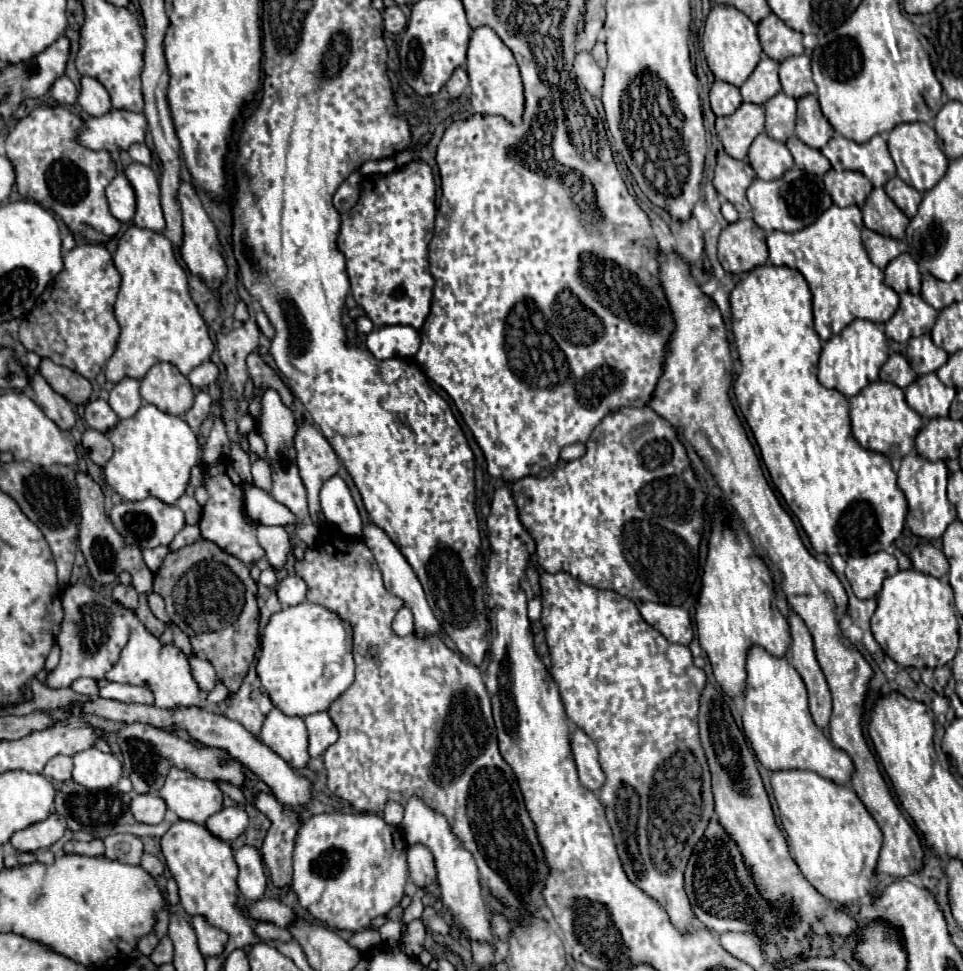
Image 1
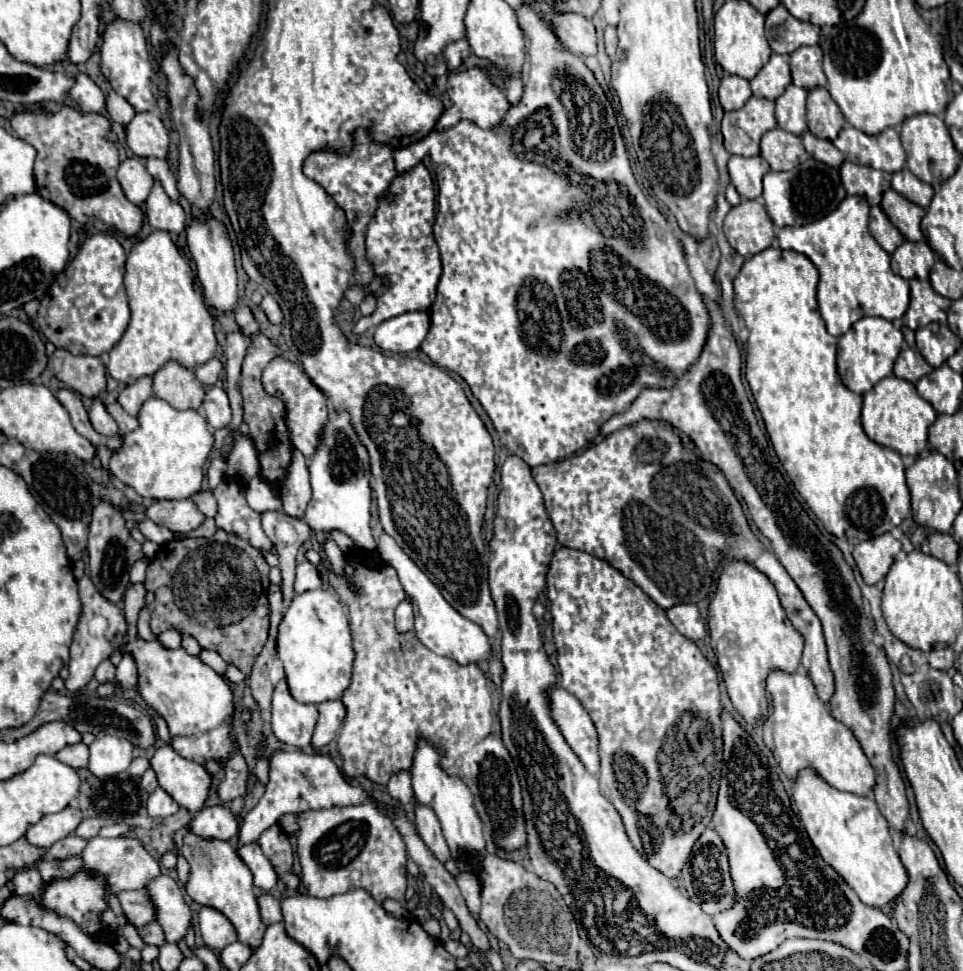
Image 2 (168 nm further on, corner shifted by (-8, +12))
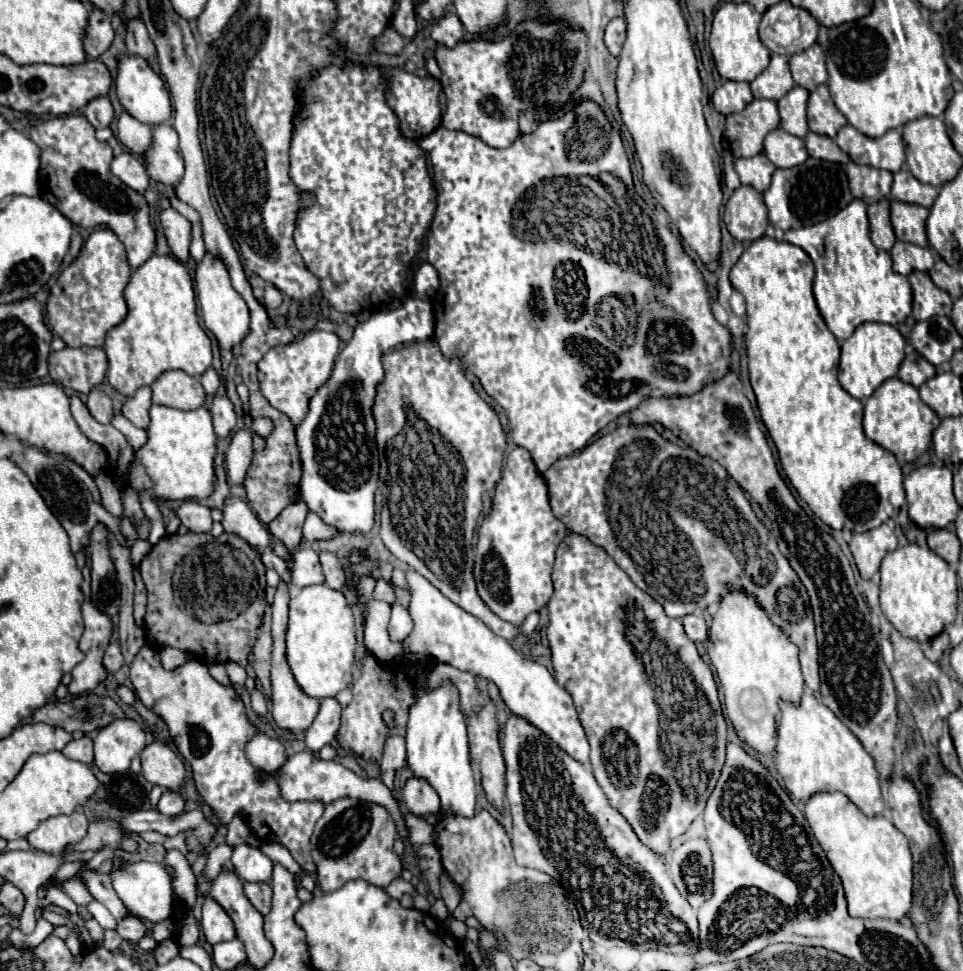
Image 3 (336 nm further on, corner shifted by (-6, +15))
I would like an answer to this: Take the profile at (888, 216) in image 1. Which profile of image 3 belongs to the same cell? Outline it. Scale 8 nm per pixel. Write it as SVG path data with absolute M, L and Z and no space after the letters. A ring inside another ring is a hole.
M892 201L892 227L900 241L914 243L920 247L930 247L926 237L926 219L928 209L910 203Z

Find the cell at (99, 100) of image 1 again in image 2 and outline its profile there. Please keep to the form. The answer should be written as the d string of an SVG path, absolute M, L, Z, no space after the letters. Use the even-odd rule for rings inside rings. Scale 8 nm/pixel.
M110 90L106 94L106 112L110 114L112 122L118 122L122 126L126 126L136 114L134 108L122 96L118 96L118 92L114 92L114 90Z

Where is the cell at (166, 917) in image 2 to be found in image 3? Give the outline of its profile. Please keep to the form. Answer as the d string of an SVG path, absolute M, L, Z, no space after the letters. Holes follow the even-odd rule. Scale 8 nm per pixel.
M138 861L138 863L122 863L120 867L114 867L110 873L112 887L118 893L120 901L126 905L130 915L136 915L140 919L146 919L150 923L164 921L172 917L172 883L166 873L166 869L158 863L148 863L148 861Z

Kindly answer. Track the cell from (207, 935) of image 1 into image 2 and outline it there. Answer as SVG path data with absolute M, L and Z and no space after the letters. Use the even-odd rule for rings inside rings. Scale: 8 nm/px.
M202 908L198 914L198 924L200 924L204 944L212 950L222 950L228 944L236 942L234 926L226 916L222 916L222 912L214 908Z

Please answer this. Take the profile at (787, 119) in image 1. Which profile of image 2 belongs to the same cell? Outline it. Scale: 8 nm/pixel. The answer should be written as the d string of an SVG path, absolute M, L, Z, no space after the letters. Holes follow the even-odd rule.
M790 84L776 100L778 126L792 134L802 134L806 126L806 90Z

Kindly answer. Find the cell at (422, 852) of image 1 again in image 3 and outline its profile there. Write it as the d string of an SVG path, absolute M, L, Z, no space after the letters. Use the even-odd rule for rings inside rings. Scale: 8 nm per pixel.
M410 777L406 781L406 785L402 787L402 795L404 795L406 807L418 817L440 811L438 793L432 789L432 785L428 781L424 781L420 777Z

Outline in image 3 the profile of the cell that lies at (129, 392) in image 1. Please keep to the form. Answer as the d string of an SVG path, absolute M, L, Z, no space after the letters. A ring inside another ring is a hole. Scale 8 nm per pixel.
M142 387L132 399L128 399L122 407L122 415L132 421L140 429L148 429L148 411L152 405L152 391L148 387Z

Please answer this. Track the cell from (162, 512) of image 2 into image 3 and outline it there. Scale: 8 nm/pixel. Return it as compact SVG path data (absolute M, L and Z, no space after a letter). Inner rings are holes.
M184 501L176 513L182 525L186 525L192 533L210 533L212 529L210 509L200 505L198 501Z

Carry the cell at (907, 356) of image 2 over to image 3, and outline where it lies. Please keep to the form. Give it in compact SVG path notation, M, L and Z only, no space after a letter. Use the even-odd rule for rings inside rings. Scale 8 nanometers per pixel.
M916 351L906 355L906 359L902 361L900 371L898 371L898 377L904 383L910 383L914 387L924 385L924 381L932 379L934 375L936 375L936 367L932 363L928 363L924 357L920 357L920 353L916 353Z

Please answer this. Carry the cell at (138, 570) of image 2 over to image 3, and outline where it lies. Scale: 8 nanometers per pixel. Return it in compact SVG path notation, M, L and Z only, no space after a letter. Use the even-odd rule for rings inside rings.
M138 539L138 541L136 541L136 545L130 549L130 553L132 553L132 563L134 563L134 565L138 565L138 563L142 561L142 557L150 551L150 547L152 547L152 545L150 545L148 541Z

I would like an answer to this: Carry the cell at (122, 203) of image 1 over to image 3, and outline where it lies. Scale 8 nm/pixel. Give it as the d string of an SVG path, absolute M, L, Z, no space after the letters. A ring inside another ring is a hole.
M122 151L120 155L116 155L110 169L122 183L132 187L134 191L138 191L138 193L146 191L150 177L144 169L144 163L140 159L136 159L132 153Z

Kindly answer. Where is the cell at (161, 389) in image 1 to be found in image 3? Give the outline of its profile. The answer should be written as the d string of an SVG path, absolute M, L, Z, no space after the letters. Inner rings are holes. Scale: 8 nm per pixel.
M166 371L152 385L152 401L156 405L192 411L204 405L206 393L196 377L184 371Z

